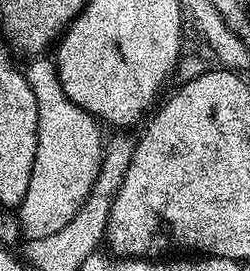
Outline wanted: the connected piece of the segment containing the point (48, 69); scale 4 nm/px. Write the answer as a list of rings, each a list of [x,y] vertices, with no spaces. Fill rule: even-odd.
[[[36,56],[29,62],[32,63],[26,66],[26,77],[32,85],[38,105],[39,138],[30,187],[16,212],[21,235],[26,240],[50,236],[74,218],[95,189],[95,177],[100,173],[100,162],[104,154],[99,121],[84,109],[78,108],[62,92],[53,59]]]

